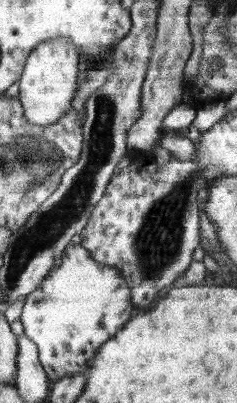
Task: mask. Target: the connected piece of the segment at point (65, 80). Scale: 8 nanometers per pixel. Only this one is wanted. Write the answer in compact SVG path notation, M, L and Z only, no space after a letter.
M55 37L37 45L26 62L19 85L19 99L25 107L25 118L35 126L51 126L71 110L78 91L79 46L69 37Z

